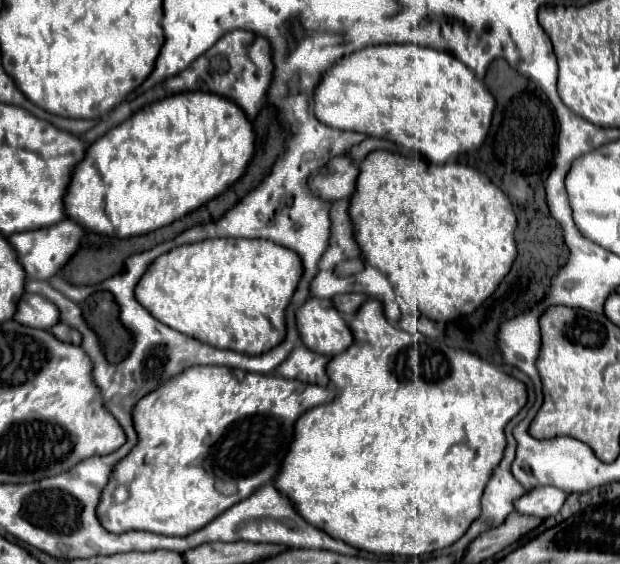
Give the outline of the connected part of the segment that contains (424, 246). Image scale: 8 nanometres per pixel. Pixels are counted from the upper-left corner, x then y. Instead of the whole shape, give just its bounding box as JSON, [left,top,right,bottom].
[348,150,516,322]

